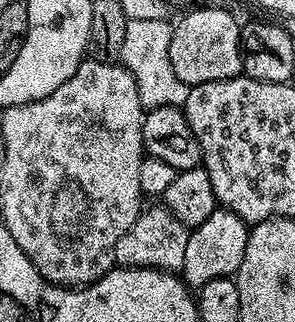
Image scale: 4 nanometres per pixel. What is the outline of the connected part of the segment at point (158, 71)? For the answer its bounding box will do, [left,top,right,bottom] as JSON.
[119,18,190,110]

